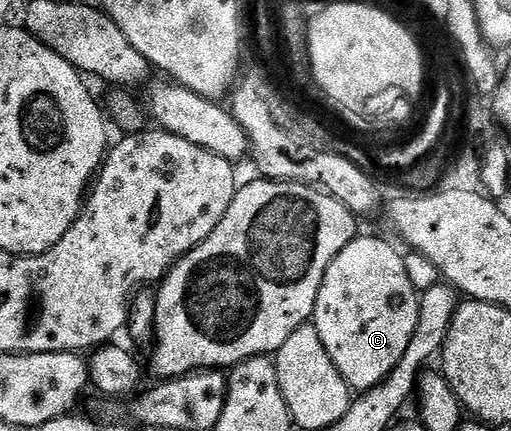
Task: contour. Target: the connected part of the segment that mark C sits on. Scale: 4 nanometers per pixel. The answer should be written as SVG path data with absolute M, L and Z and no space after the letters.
M361 233L331 261L323 285L319 285L311 322L319 333L319 341L323 341L323 349L327 349L331 361L335 361L335 369L339 369L350 389L360 393L378 387L391 369L403 361L403 353L407 353L407 345L411 345L411 337L415 337L419 325L420 304L419 292L411 285L411 277L407 277L405 255L397 252L387 240Z

